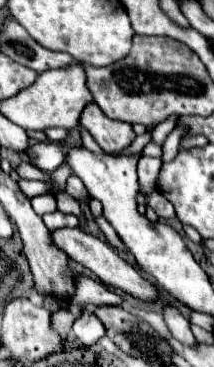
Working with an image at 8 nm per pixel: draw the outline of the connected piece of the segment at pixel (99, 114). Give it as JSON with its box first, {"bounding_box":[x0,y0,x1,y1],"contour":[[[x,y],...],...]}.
{"bounding_box":[79,103,137,155],"contour":[[[87,103],[87,107],[81,113],[79,125],[85,127],[93,135],[93,139],[99,143],[99,147],[109,155],[121,151],[137,137],[129,123],[109,119],[95,103]]]}

